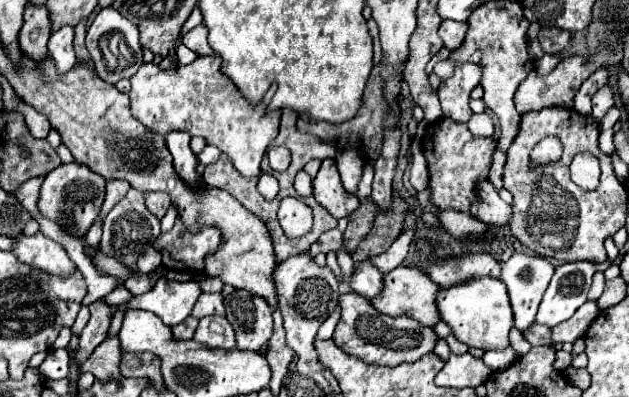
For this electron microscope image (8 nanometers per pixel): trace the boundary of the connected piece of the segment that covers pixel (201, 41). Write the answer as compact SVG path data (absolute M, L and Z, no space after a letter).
M204 24L192 28L188 34L182 36L182 44L188 46L192 52L198 56L218 56L210 46L208 46L208 28Z

